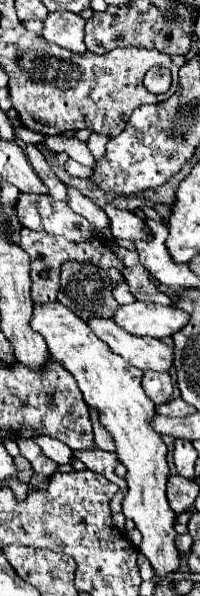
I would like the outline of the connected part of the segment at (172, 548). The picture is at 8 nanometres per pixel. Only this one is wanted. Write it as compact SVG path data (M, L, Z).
M60 302L34 304L34 316L30 322L32 330L40 332L48 344L52 358L64 364L64 368L76 378L78 388L84 394L84 402L98 412L100 424L110 432L116 444L118 460L126 466L128 492L122 500L122 514L130 518L142 532L142 542L138 550L150 560L156 576L168 576L176 572L180 552L174 544L176 514L166 500L168 464L166 464L166 444L150 422L156 416L154 402L146 396L142 388L142 370L136 370L114 354L106 342L102 342L86 322L82 322L72 310Z

